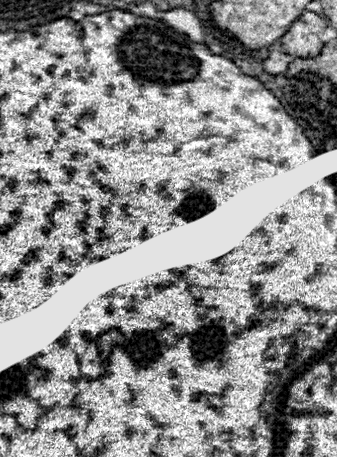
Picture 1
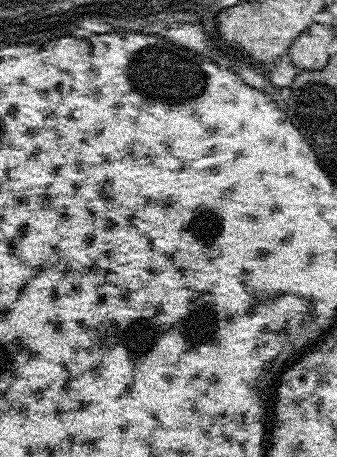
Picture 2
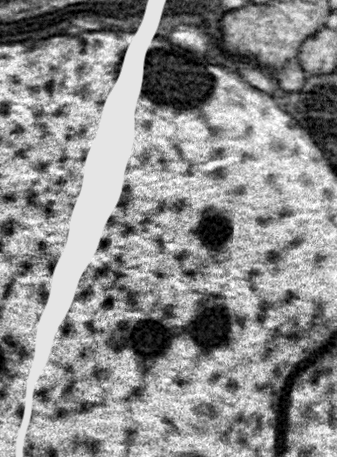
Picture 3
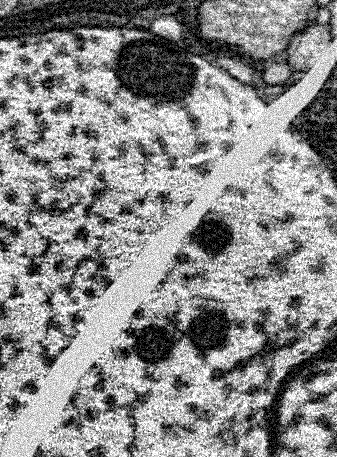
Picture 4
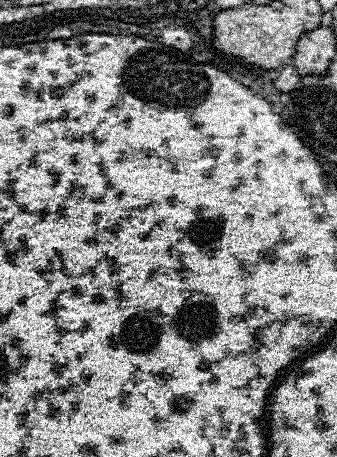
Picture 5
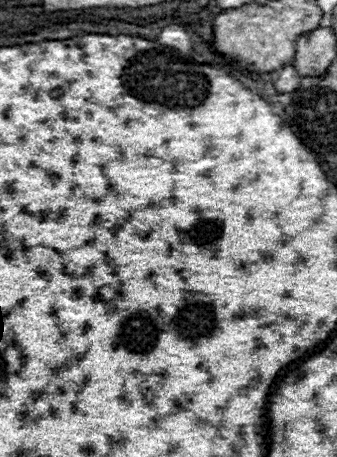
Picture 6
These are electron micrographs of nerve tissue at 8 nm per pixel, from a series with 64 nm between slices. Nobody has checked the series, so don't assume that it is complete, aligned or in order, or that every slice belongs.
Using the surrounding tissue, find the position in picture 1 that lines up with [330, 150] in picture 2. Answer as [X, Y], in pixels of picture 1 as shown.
[325, 141]

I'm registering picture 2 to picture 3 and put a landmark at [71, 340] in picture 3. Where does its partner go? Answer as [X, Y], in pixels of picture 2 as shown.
[64, 338]

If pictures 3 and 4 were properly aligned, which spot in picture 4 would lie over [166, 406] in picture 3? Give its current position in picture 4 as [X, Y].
[165, 411]

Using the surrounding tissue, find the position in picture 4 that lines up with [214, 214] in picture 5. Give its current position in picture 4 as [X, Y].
[221, 219]

